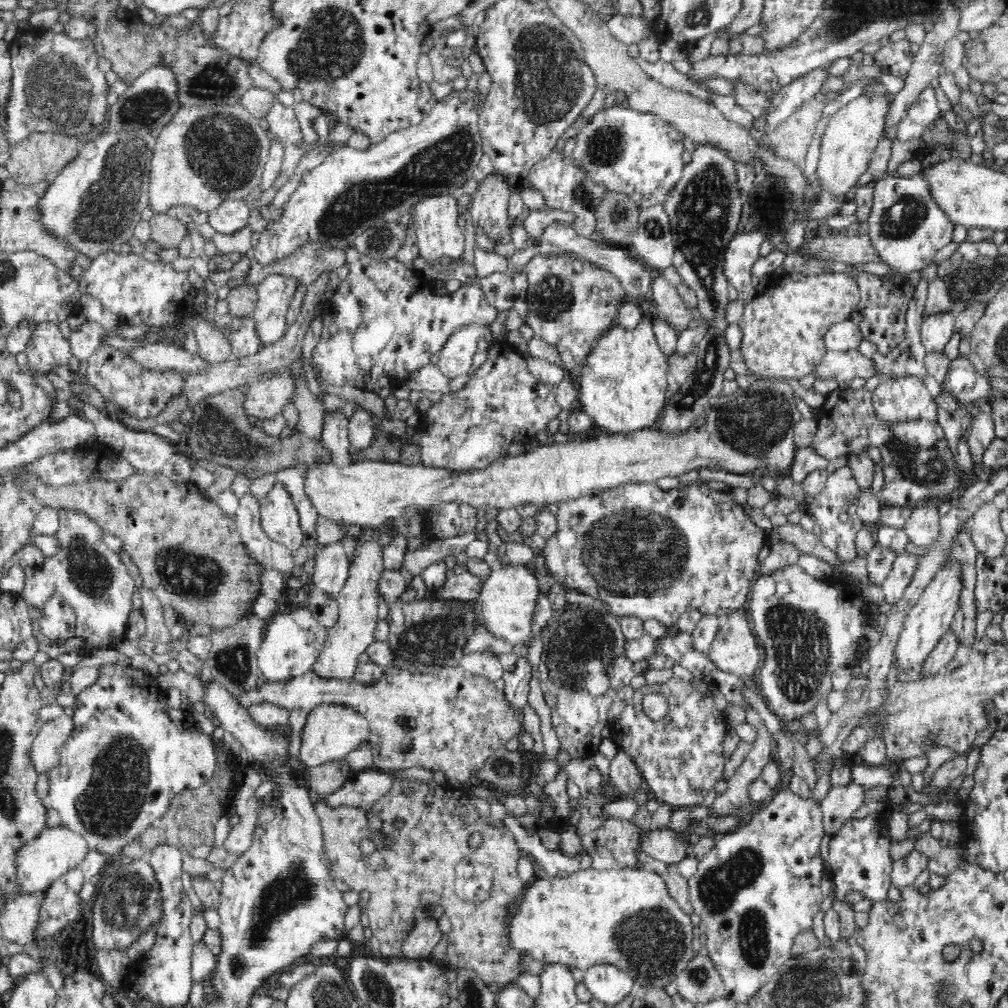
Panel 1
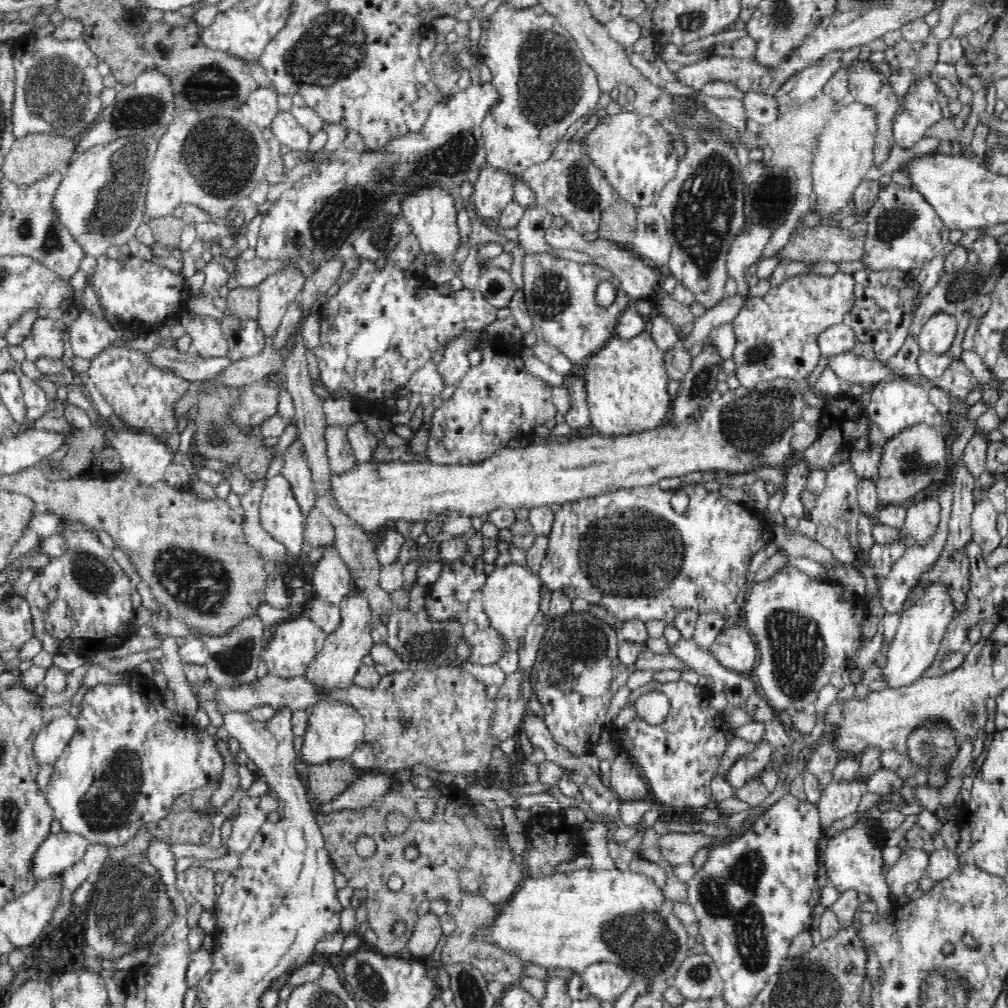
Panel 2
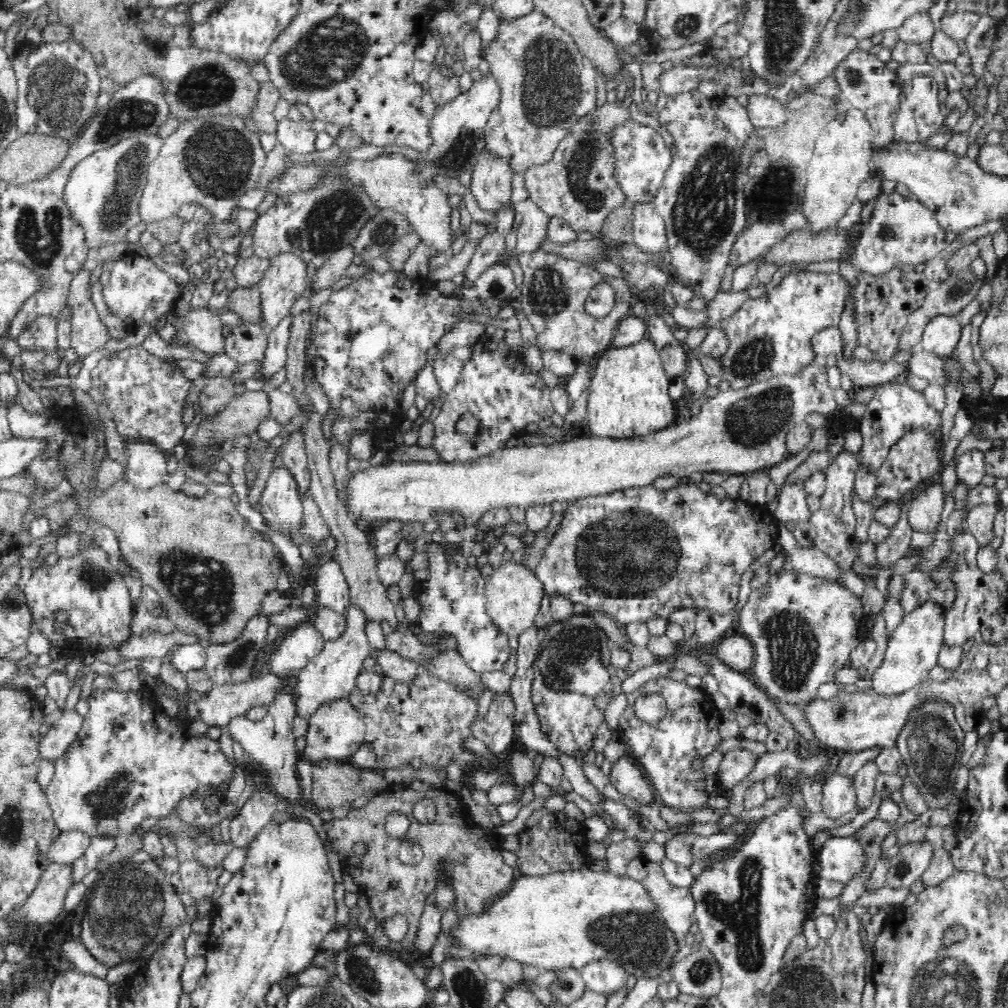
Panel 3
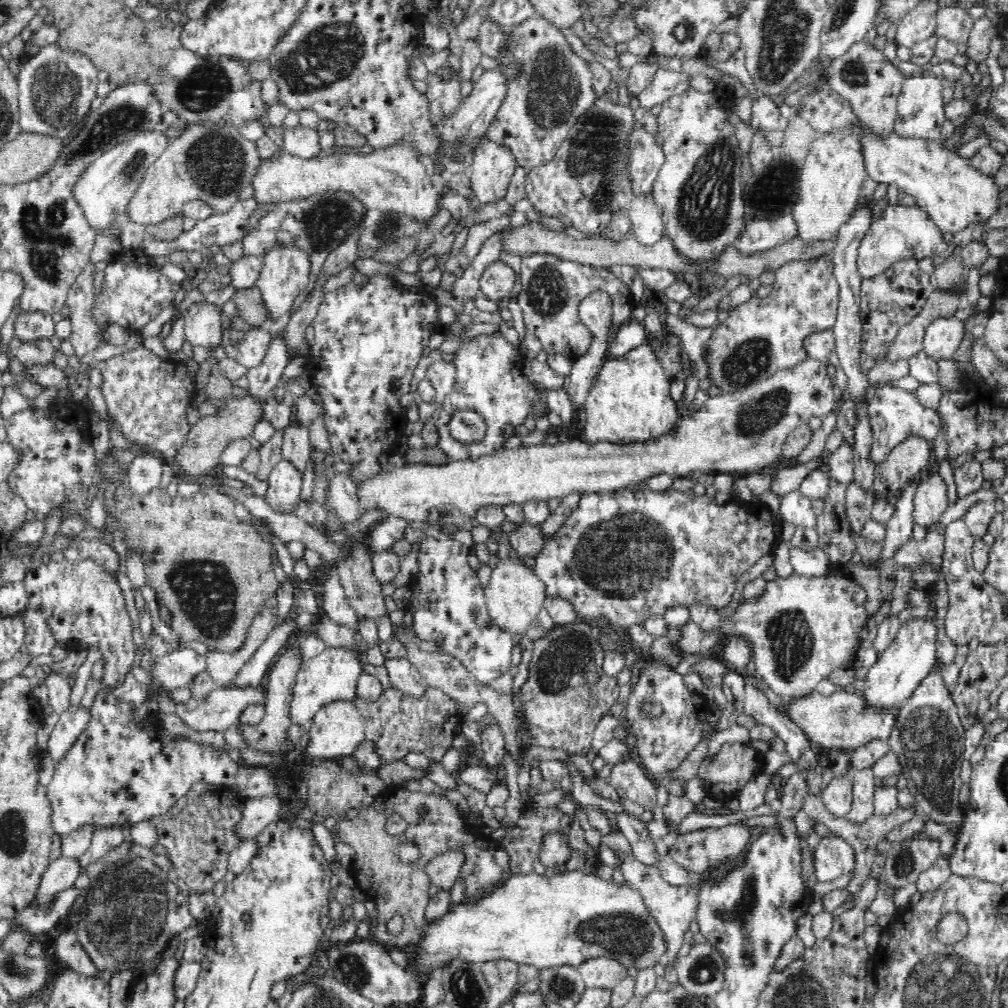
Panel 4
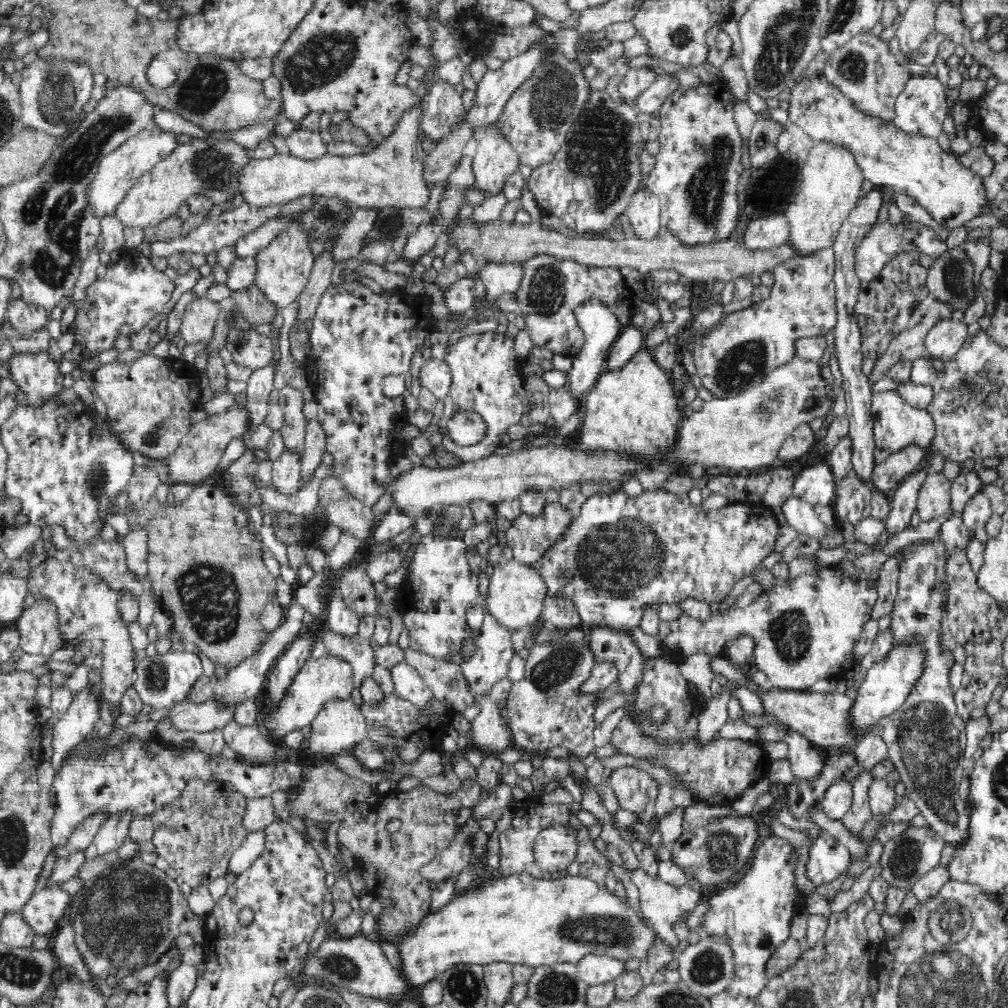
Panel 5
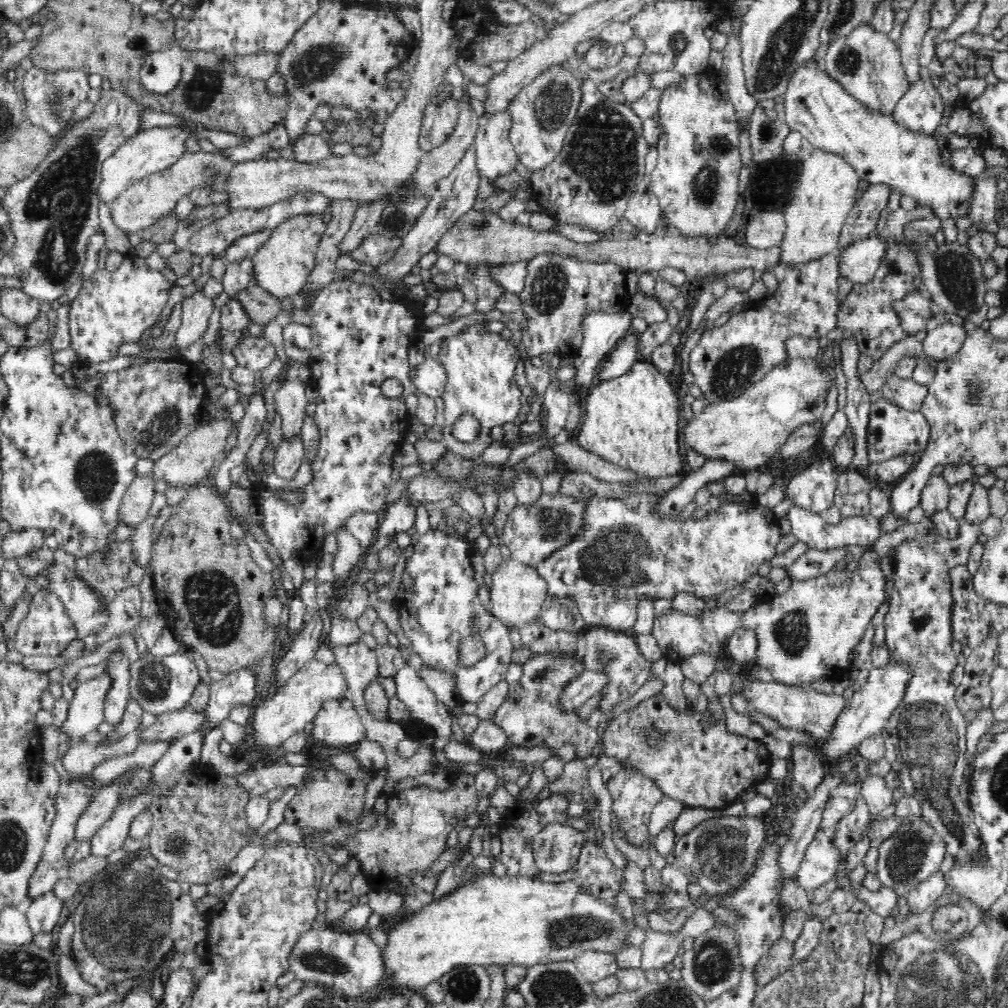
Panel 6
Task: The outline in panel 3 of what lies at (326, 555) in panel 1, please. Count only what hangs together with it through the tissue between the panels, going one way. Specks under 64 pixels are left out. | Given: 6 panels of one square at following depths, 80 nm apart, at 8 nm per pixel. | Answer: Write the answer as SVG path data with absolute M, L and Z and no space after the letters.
M334 555L318 568L315 580L315 598L318 602L342 613L350 601L350 588L342 566Z

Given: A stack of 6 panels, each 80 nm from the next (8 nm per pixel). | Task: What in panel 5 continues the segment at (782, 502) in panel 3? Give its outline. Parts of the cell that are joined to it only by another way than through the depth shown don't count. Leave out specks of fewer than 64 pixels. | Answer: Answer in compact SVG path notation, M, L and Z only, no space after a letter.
M793 495L782 504L781 508L788 525L793 527L798 533L822 540L824 536L834 532L830 531L830 528L826 528L823 522L819 520L813 510L813 505L809 504L807 500L802 500L798 496Z

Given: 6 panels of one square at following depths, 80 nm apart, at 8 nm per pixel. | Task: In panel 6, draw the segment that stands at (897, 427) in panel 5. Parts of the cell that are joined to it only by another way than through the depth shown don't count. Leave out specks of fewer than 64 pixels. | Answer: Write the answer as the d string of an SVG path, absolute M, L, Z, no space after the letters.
M884 395L873 398L871 409L870 428L868 428L870 431L868 457L870 457L873 467L900 453L920 453L926 448L928 440L930 440L930 423L922 411L900 407L896 401L888 399Z

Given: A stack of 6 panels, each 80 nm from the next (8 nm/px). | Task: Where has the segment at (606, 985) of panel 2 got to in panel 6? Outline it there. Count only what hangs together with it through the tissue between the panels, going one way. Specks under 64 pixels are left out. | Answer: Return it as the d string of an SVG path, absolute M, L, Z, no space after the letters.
M586 951L573 961L583 978L592 986L598 981L616 976L619 969L616 955L604 952Z

